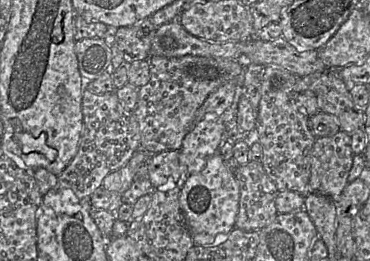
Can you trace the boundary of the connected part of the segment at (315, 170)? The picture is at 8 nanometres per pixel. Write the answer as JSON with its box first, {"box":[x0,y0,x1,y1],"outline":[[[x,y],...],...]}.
{"box":[310,130,353,206],"outline":[[[340,130],[333,136],[317,138],[311,154],[310,190],[331,197],[339,206],[343,190],[347,186],[348,177],[353,166],[351,134]]]}

